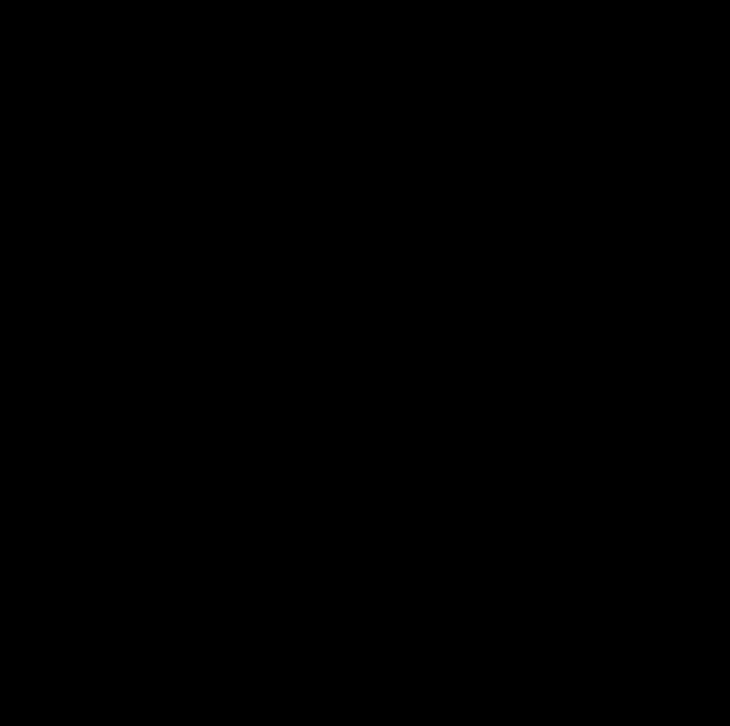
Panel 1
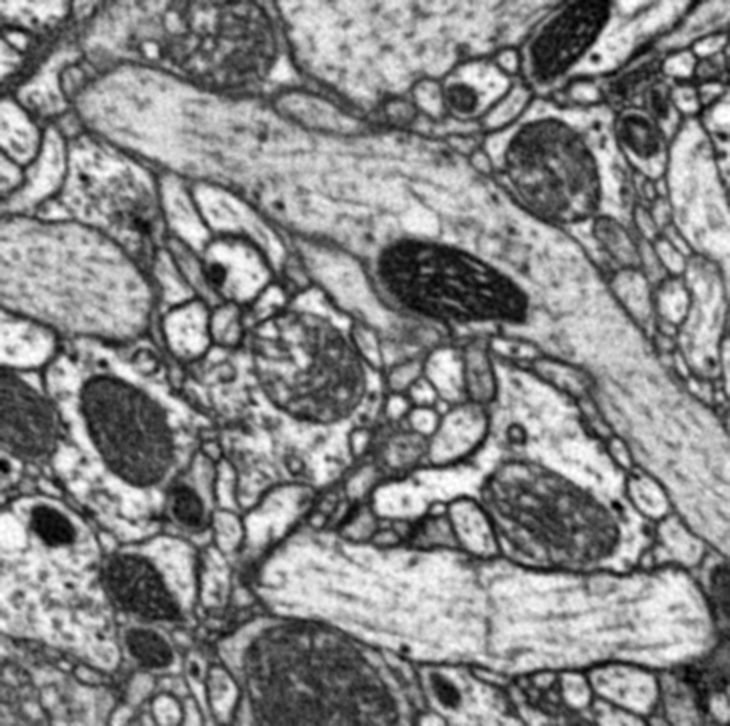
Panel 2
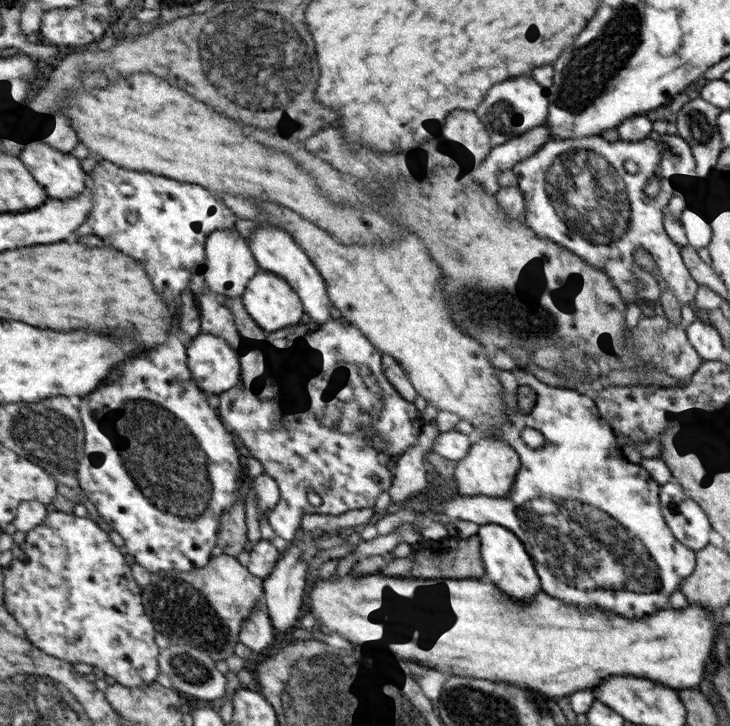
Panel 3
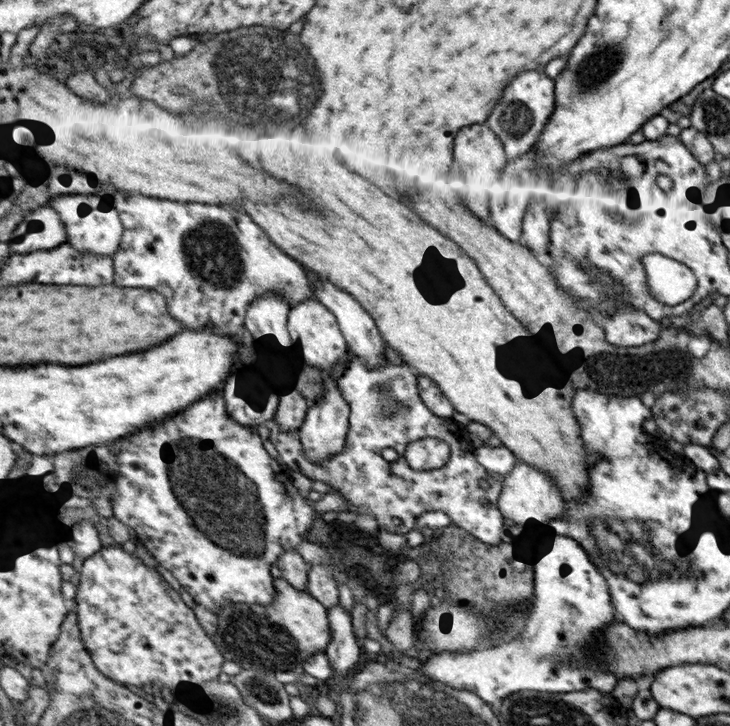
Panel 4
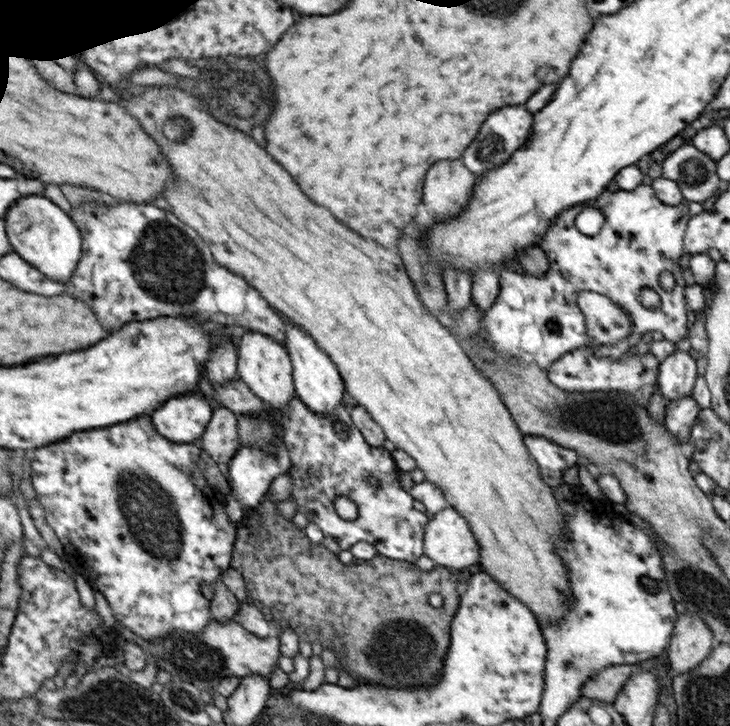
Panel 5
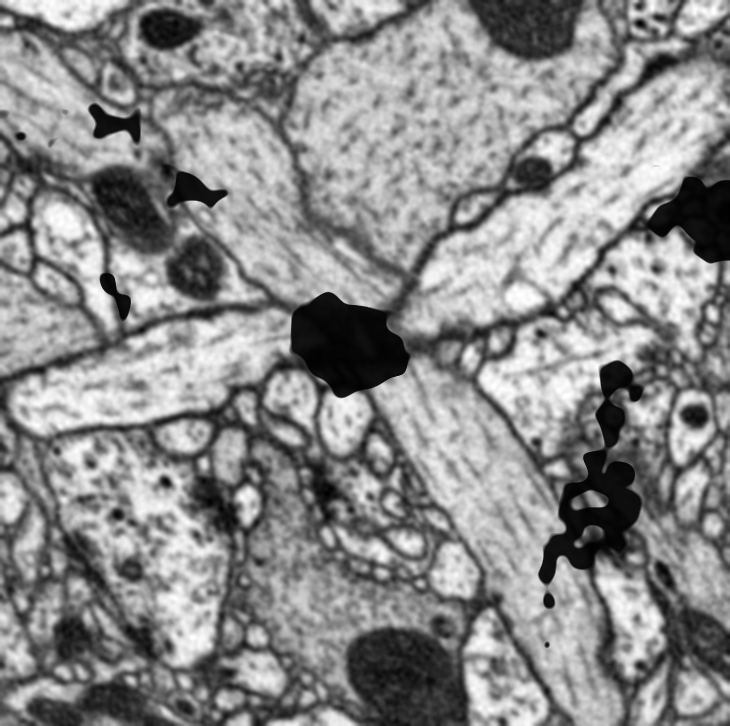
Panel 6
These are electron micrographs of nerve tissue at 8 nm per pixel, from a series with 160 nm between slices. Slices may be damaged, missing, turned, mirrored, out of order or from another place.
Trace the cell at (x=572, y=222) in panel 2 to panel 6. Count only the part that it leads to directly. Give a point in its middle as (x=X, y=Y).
(x=553, y=366)

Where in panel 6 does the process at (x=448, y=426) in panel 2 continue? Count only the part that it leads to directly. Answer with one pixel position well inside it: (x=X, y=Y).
(x=456, y=574)

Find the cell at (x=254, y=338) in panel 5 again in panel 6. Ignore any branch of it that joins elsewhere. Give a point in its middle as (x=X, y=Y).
(x=292, y=395)

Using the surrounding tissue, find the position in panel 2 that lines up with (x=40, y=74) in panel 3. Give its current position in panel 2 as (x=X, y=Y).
(x=2, y=52)

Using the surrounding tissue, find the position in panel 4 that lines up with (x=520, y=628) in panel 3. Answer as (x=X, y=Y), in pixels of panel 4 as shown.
(x=582, y=631)

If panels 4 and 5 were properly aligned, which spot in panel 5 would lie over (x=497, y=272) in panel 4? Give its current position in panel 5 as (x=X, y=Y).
(x=445, y=305)

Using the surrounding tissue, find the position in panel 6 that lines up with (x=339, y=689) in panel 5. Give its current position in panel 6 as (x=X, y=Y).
(x=339, y=706)

